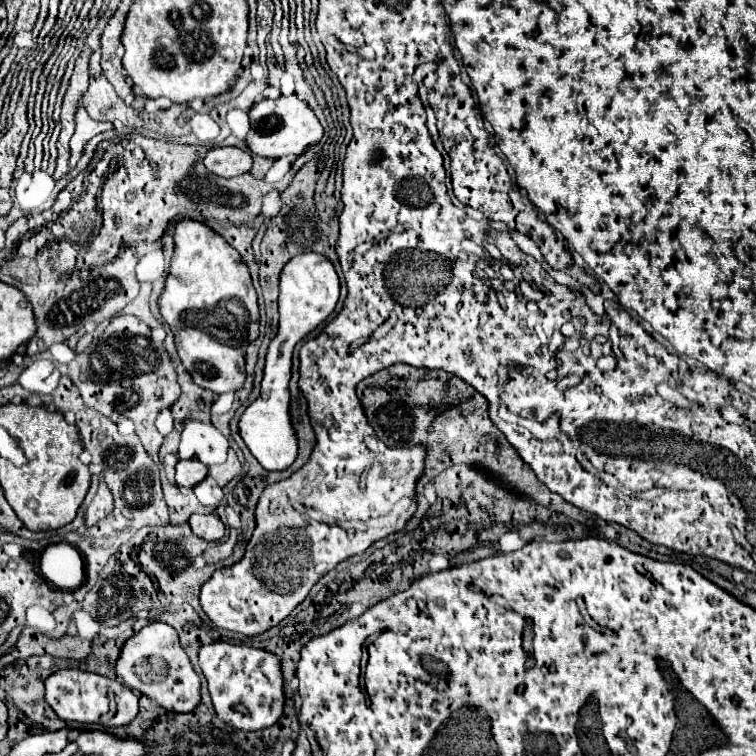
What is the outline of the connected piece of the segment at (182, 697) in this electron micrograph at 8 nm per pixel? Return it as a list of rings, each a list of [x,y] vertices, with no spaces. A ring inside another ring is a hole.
[[[148,623],[130,639],[126,639],[114,669],[120,675],[130,673],[132,679],[138,679],[138,689],[168,711],[188,713],[200,703],[200,677],[196,675],[188,655],[180,647],[176,631],[166,623]]]

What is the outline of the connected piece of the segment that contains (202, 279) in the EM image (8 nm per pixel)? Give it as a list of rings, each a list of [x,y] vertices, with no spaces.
[[[178,221],[174,243],[170,275],[158,297],[160,315],[172,329],[178,357],[194,383],[214,393],[236,391],[246,379],[246,345],[258,337],[258,303],[248,267],[238,251],[202,221]]]

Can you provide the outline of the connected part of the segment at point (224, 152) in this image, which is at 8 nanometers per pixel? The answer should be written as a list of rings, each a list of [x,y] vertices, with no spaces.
[[[212,147],[204,155],[204,165],[210,173],[228,179],[250,171],[252,157],[238,147]]]

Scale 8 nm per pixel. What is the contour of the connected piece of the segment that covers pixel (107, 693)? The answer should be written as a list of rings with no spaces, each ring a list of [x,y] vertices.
[[[60,669],[52,673],[46,681],[46,703],[64,721],[76,723],[100,723],[104,727],[128,725],[138,713],[138,697],[126,685],[113,679],[100,677],[96,673],[86,673],[80,669]]]

